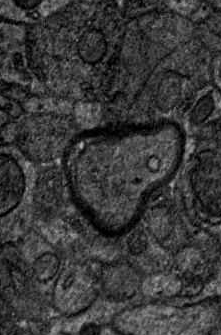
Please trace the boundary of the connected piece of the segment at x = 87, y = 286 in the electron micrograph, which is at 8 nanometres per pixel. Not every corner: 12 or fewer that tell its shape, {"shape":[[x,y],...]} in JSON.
{"shape":[[69,259],[53,291],[64,316],[100,293],[99,263]]}

